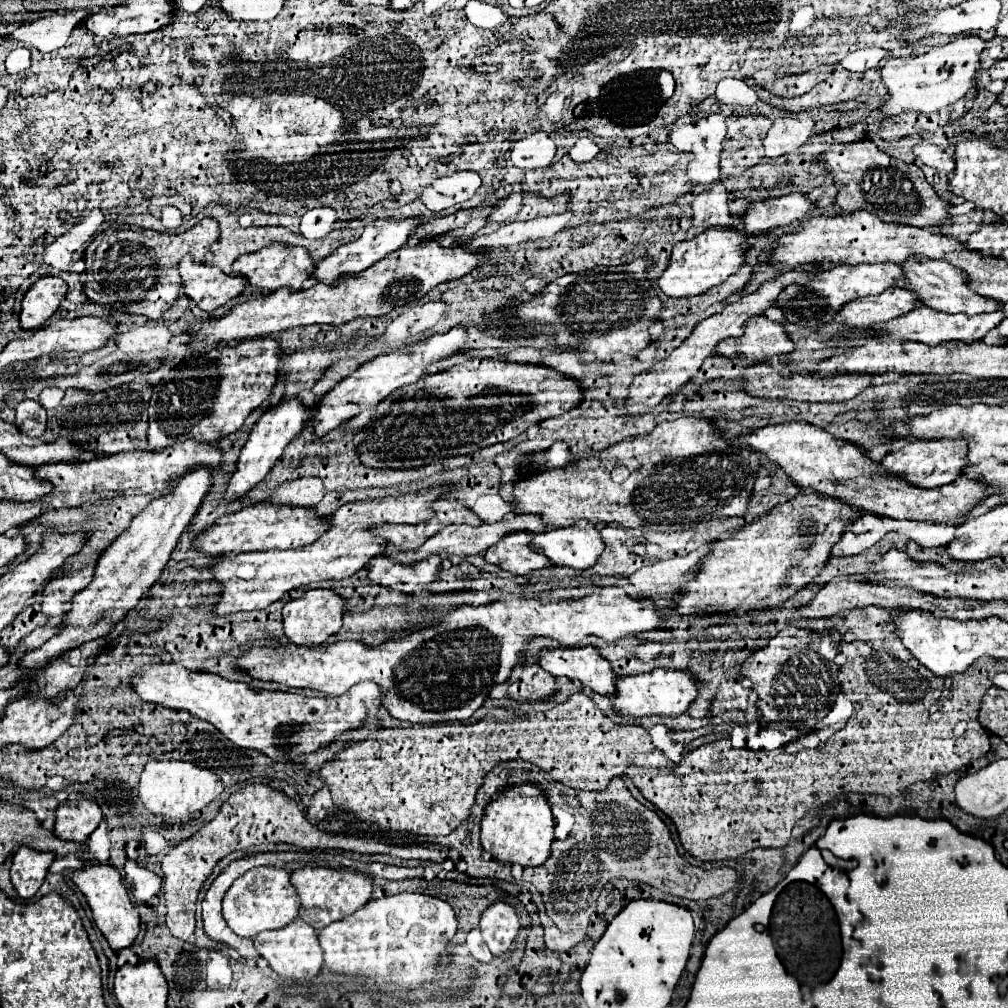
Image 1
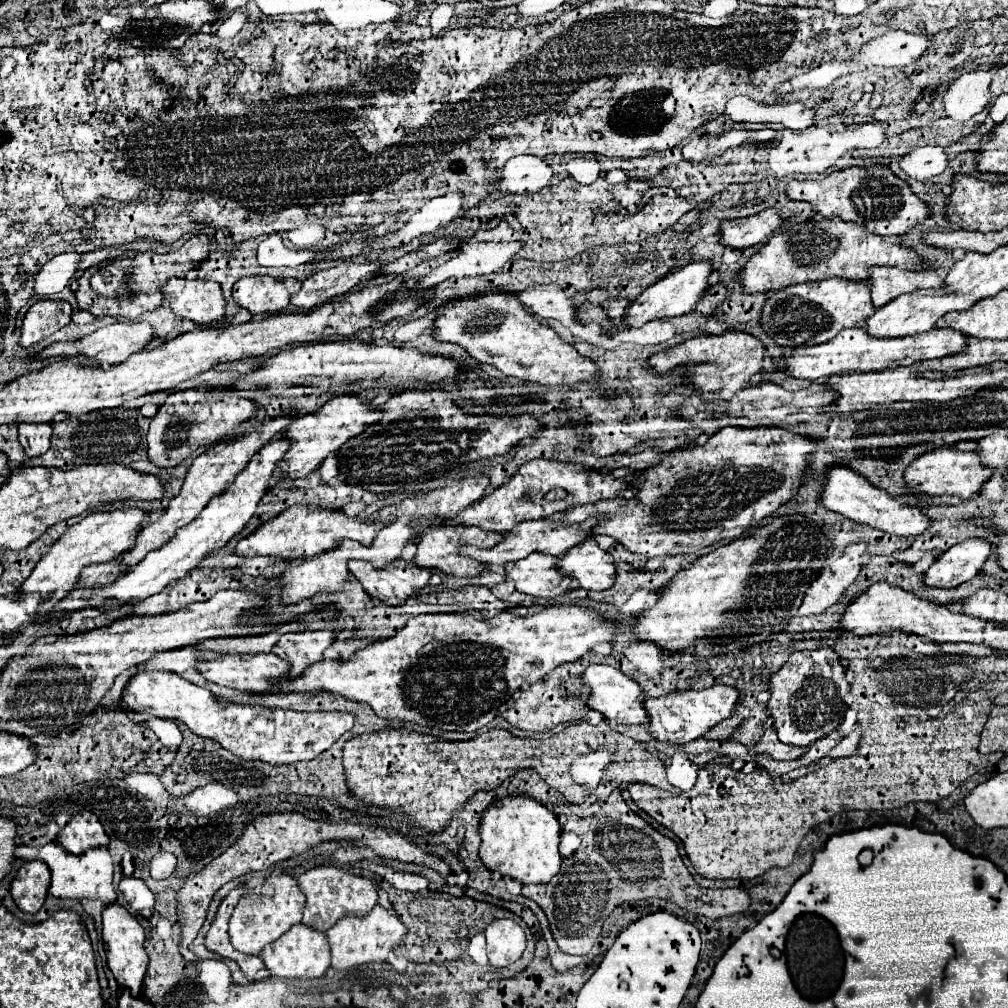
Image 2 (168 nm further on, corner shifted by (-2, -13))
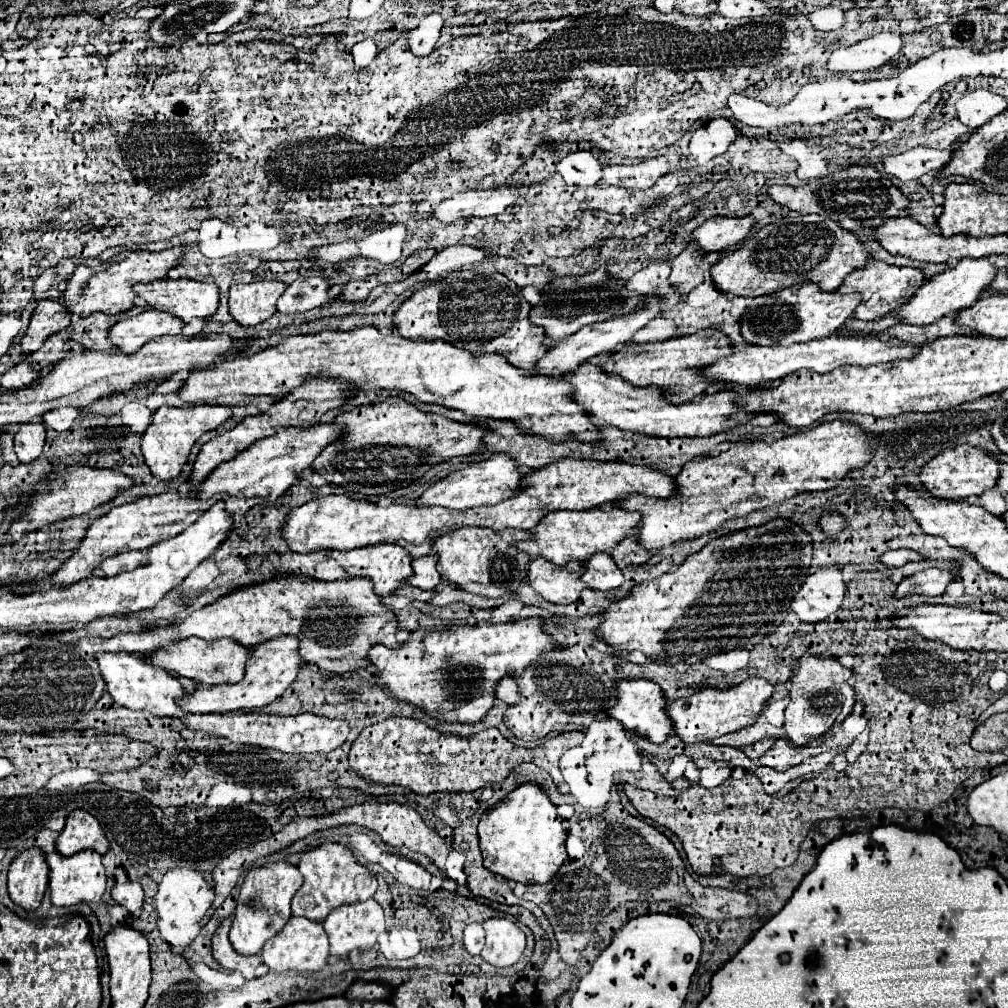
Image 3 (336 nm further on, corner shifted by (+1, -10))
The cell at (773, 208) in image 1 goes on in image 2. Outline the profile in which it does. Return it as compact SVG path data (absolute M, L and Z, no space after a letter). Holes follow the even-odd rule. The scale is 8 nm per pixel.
M764 209L744 219L732 219L722 223L722 243L734 249L746 249L764 243L774 231L784 227L784 219L776 209Z

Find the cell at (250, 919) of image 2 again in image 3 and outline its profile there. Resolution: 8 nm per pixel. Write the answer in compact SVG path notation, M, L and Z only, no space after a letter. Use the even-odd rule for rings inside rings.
M267 862L261 866L255 866L247 872L245 882L241 886L241 894L237 898L237 910L233 916L233 926L229 932L229 940L235 948L235 952L243 956L261 954L263 944L273 938L291 918L291 898L301 888L303 876L297 870L297 866L289 862Z

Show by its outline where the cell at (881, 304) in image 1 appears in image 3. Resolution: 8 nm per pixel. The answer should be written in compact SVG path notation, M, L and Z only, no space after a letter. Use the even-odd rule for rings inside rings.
M963 258L959 260L959 264L943 274L937 274L935 278L931 278L927 284L923 284L915 296L903 304L897 312L893 312L899 320L903 322L909 322L909 324L917 324L917 326L923 326L923 324L933 324L937 322L939 318L943 318L945 314L955 314L959 310L965 310L969 306L973 306L977 302L977 296L989 286L989 282L995 278L995 266L987 260L987 258L979 258L979 260L973 260L973 258Z

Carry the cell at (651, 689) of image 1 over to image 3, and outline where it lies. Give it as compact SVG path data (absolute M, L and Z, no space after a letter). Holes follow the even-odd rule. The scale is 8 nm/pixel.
M749 678L729 690L705 688L689 698L679 698L669 704L667 712L675 724L675 734L683 742L687 742L687 744L709 742L723 734L731 734L741 728L753 726L755 720L761 716L761 712L767 708L767 700L771 698L773 692L775 692L775 688L769 682L765 682L763 678Z

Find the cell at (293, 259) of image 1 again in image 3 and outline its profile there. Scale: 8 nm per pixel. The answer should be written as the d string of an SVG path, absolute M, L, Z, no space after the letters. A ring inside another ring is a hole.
M261 280L235 284L229 290L229 314L241 326L255 326L275 314L275 304L287 284L279 280Z

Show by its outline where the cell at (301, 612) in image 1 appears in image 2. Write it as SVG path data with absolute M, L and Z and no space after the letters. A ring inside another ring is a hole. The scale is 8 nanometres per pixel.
M318 629L318 631L294 631L284 633L280 641L274 645L272 653L292 663L290 675L300 675L308 663L316 663L324 657L324 649L330 647L334 639L332 629Z

